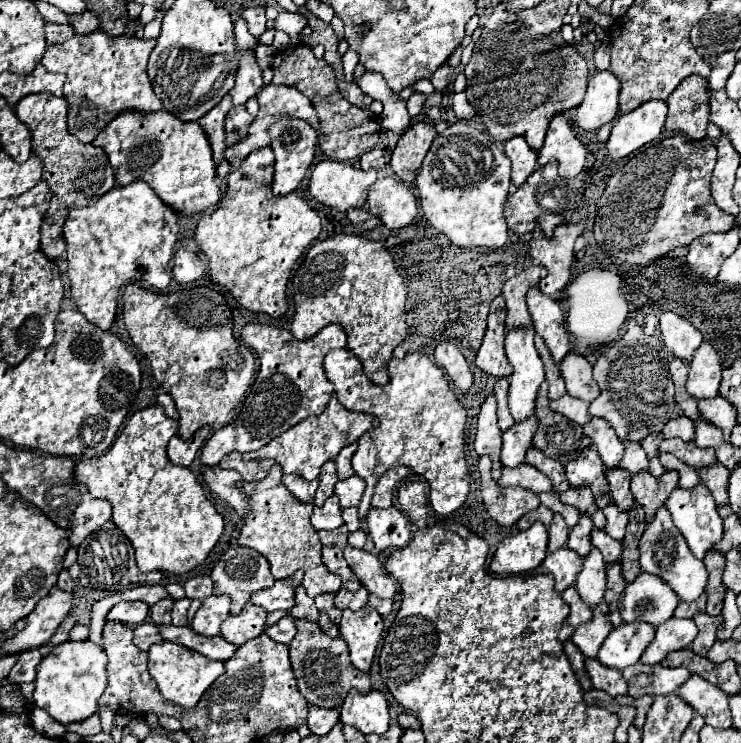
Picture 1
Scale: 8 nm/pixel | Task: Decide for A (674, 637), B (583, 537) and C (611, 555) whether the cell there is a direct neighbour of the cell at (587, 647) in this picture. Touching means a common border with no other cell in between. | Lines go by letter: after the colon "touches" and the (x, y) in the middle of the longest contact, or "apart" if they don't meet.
A: apart
B: apart
C: apart

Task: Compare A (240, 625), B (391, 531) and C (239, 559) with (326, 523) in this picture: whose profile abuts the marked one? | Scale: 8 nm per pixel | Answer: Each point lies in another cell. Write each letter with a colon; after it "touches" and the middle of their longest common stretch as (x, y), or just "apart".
A: apart
B: apart
C: apart

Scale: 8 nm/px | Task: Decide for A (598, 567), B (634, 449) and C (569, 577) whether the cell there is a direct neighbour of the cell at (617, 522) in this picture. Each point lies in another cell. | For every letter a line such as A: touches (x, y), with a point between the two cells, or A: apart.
A: apart
B: apart
C: apart

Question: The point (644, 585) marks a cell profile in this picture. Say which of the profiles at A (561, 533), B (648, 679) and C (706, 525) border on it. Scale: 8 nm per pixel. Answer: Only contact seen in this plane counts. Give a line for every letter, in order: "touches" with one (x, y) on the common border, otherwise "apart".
A: apart
B: apart
C: apart

